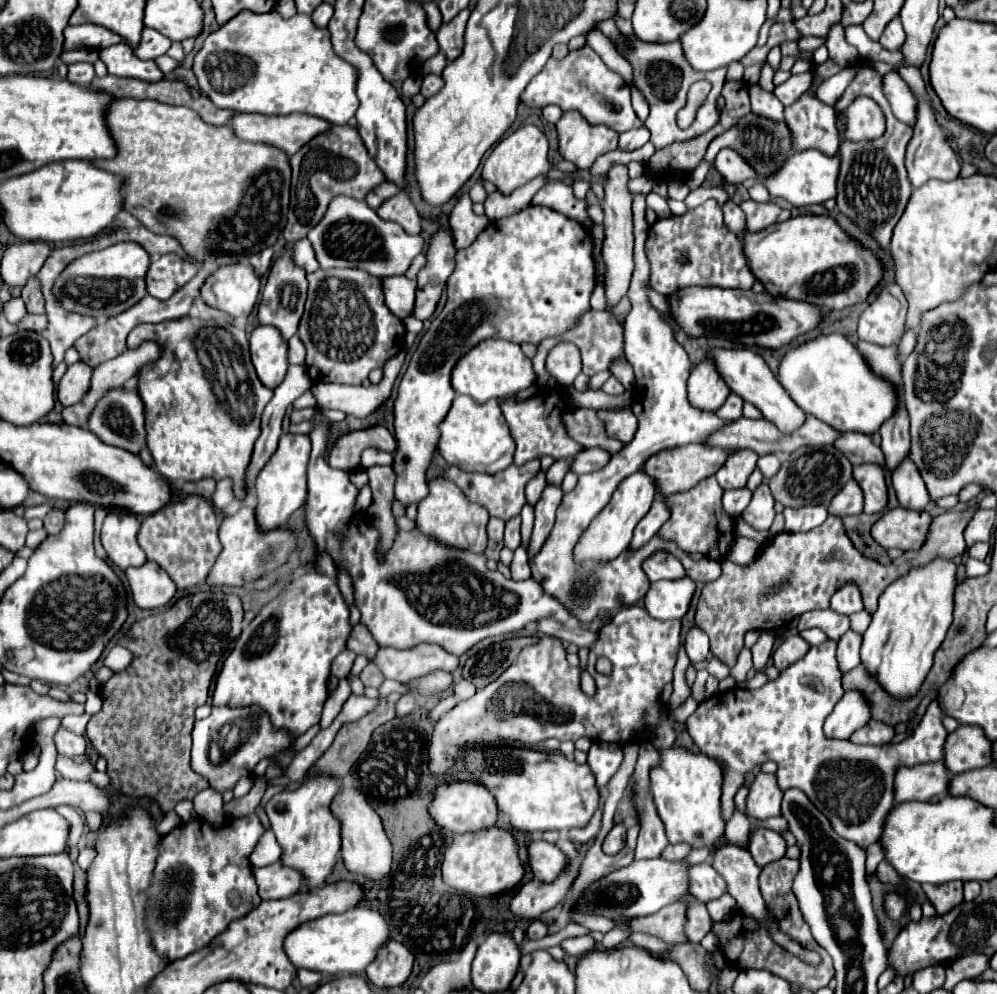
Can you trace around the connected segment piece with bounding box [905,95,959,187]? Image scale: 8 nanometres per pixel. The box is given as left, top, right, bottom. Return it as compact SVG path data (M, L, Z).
M915 95L915 99L917 99L917 121L913 127L913 137L911 137L911 141L907 145L907 153L905 153L905 167L907 167L909 181L913 187L921 187L929 179L951 181L959 175L957 155L955 155L953 147L949 145L949 141L943 139L943 131L935 121L935 113L931 109L931 103L919 95Z

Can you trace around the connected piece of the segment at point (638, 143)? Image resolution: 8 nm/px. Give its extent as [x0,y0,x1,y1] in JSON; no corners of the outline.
[619,127,649,151]

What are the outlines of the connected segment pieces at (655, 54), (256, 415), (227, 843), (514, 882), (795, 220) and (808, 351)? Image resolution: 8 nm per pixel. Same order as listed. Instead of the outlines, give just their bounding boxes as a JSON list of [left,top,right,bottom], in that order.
[[615,35,727,149],[127,317,273,499],[149,813,265,961],[443,827,525,897],[743,215,885,309],[779,335,899,435]]

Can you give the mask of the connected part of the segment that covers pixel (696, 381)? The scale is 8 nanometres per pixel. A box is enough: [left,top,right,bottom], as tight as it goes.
[687,359,731,413]

